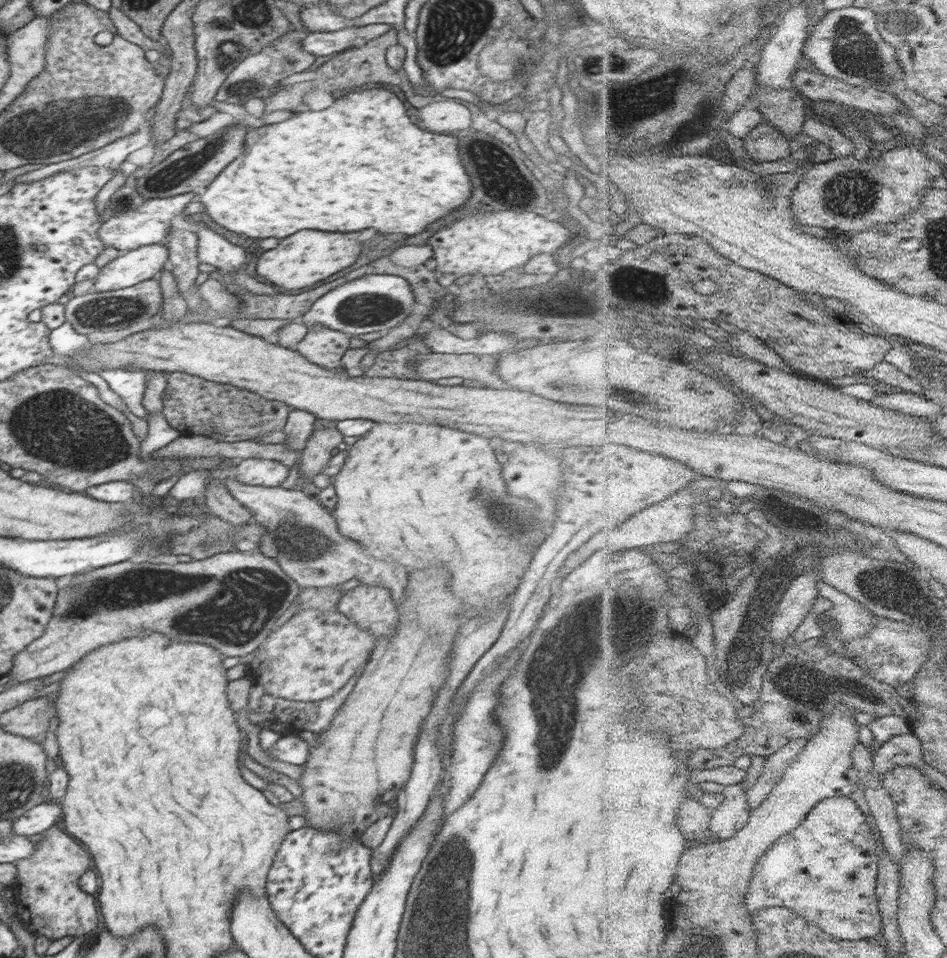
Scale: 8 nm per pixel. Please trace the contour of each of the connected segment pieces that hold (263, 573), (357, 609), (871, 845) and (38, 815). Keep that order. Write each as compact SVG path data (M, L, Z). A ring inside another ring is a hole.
M238 550L186 563L151 564L144 558L138 565L125 561L92 569L74 575L68 586L58 591L46 630L15 656L8 675L18 683L42 678L66 670L104 644L113 644L132 636L143 637L151 632L161 632L179 642L201 642L219 649L226 657L246 656L262 644L266 638L262 632L270 630L272 622L285 614L298 596L299 587L274 558L268 558L263 553L244 554Z
M361 583L354 589L344 591L336 607L361 630L371 632L377 642L397 632L395 628L399 624L400 614L385 586Z
M826 798L794 832L784 835L761 858L747 897L752 914L776 907L798 912L820 928L848 940L881 937L884 931L880 906L881 852L868 816L854 798Z
M45 800L14 819L13 834L29 837L33 834L44 833L62 819L62 814L60 801L48 803L48 800Z

